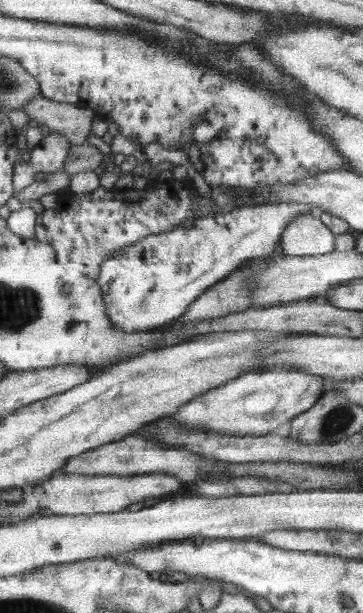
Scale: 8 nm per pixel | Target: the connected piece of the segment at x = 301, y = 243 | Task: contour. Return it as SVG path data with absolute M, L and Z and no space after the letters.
M318 213L295 218L281 236L280 252L284 255L316 256L330 254L336 248L336 236Z

